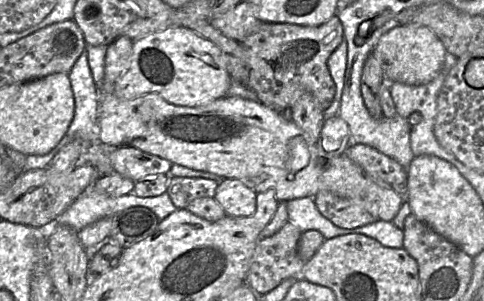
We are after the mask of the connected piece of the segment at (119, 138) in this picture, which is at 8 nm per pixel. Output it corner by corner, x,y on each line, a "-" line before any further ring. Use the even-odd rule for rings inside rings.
121,35
114,41
112,41
110,44
108,44
107,47
105,56
105,75
103,82
101,83
100,86
99,121
98,121
98,141
100,143
112,147
120,146
134,147
143,152
166,159
170,161
172,164
181,165
193,170
209,172
221,177
222,179
223,178
238,179
252,187
257,194
273,190
274,196
276,197
278,202
290,201
293,199
299,199
303,197
313,198
320,191
329,191
336,196
345,198
350,202
353,202
354,204
360,206
361,208
369,212
371,215
376,217
377,220
392,221
394,217
397,215
403,203
403,200
397,193
390,189
383,188
377,185
372,180
370,180
364,174
362,169
357,164
355,164
345,153
337,157
324,157
320,155
318,152
318,142
317,145
308,144
303,137
302,130
288,116
285,116
282,111
279,111
273,107
269,107
261,102
256,102
238,96
225,96
223,98
212,101
208,104
194,107
178,106
171,104
156,93
145,94
143,96
130,100
120,99
116,97
116,95
114,94
115,84
129,64
132,55
132,46
133,40
130,39
128,36

